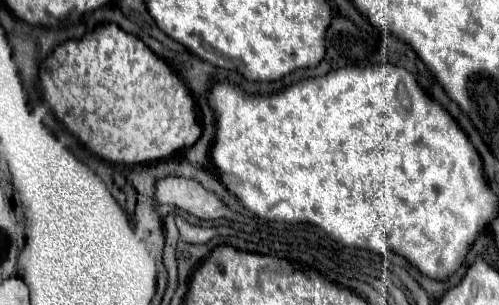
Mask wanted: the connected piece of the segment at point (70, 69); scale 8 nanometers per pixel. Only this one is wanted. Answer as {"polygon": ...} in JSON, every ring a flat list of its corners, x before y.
{"polygon":[[112,22,84,34,80,40,60,44,42,62,40,82,44,96,58,120,64,122,64,126,74,132,74,136,82,140,94,154,114,164,144,164,168,158,174,152,192,146,202,134,192,96,188,108,190,90,186,84,138,36,124,32]]}

